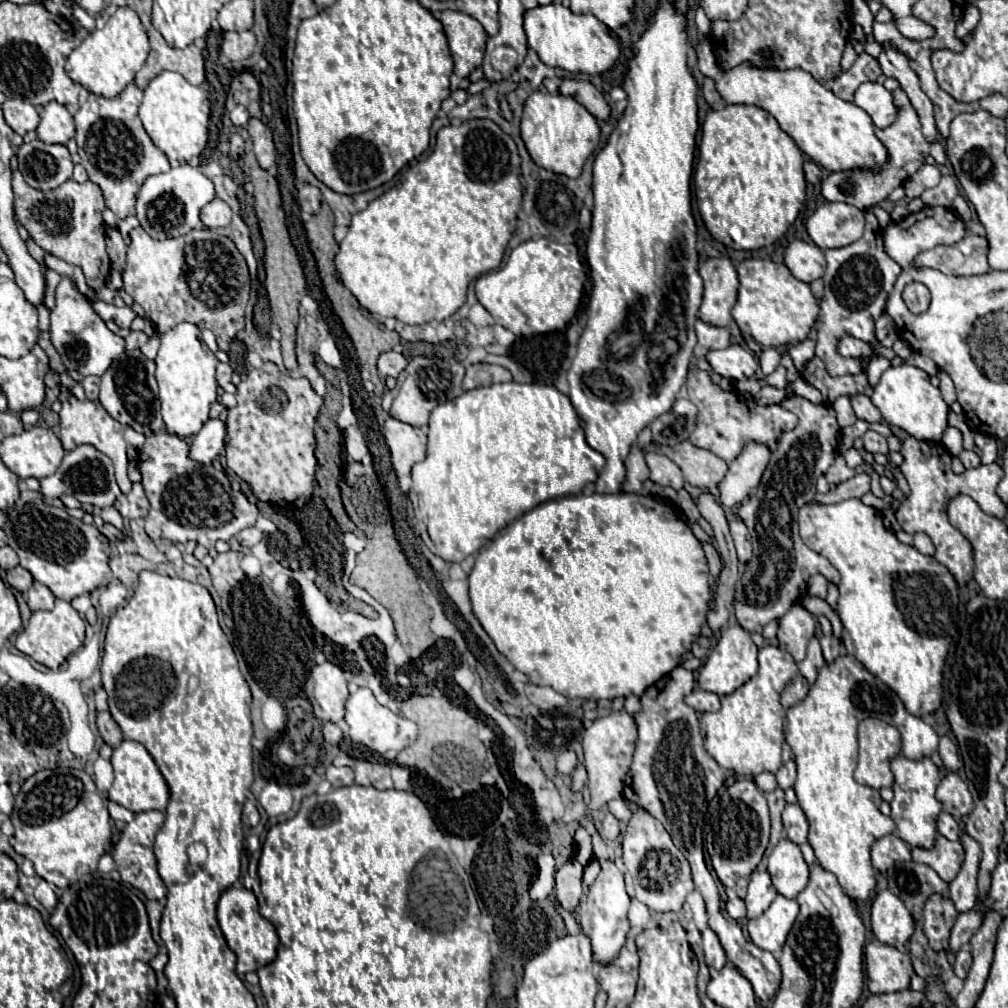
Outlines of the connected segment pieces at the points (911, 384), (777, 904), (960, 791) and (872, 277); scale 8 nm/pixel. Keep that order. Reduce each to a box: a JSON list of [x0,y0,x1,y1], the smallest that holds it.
[[871,364,949,442],[747,896,799,954],[937,772,973,818],[815,212,901,376]]

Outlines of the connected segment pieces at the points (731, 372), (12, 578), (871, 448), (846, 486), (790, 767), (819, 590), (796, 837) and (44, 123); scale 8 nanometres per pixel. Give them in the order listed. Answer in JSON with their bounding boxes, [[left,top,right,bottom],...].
[[707,344,759,380],[7,566,33,594],[863,430,889,454],[813,474,871,504],[777,760,797,790],[807,574,827,598],[783,804,809,846],[37,102,75,144]]

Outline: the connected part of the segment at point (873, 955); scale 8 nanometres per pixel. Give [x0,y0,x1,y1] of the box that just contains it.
[865,942,913,994]

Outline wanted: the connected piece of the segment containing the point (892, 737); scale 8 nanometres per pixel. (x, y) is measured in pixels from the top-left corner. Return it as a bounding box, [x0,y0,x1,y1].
[855,718,901,790]

